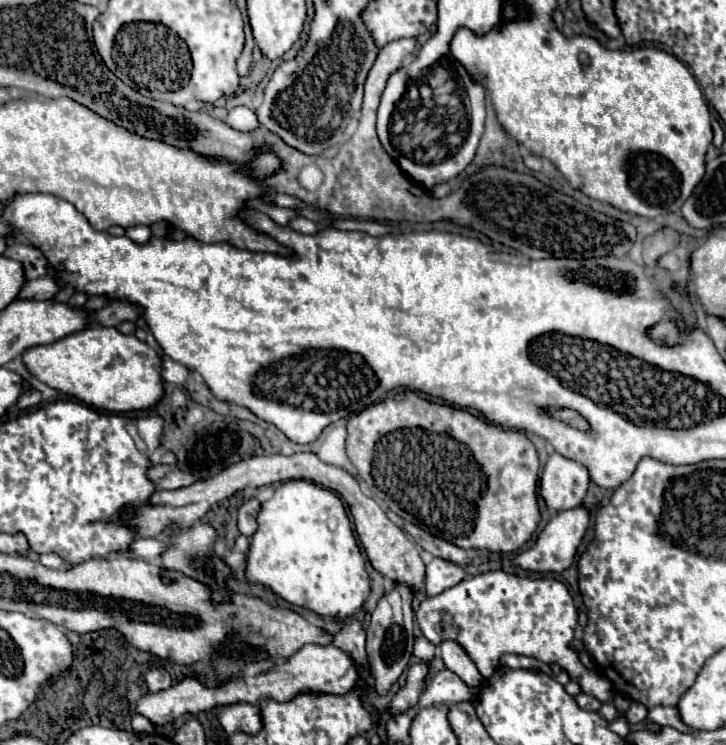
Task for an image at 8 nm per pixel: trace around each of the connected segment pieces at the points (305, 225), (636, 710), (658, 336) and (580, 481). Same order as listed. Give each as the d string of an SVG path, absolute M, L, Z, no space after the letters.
M303 216L293 218L293 220L289 222L289 226L291 226L295 232L299 232L299 234L317 234L317 230L319 230L315 222L311 222L311 220L303 218Z
M631 702L629 710L627 710L627 718L629 718L631 724L643 722L643 720L647 718L647 712L649 712L649 710L647 710L645 704L641 704L641 702Z
M665 320L665 322L659 322L657 326L653 326L653 330L649 332L653 340L657 342L665 342L665 344L677 344L681 340L681 330L677 324Z
M553 452L541 474L541 496L553 512L571 510L583 502L589 488L589 470L559 452Z

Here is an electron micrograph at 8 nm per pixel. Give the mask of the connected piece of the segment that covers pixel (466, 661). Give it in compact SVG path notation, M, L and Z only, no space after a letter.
M445 640L439 644L439 648L441 648L441 658L443 658L445 666L449 670L453 670L463 682L467 682L469 686L481 686L485 682L459 642Z

